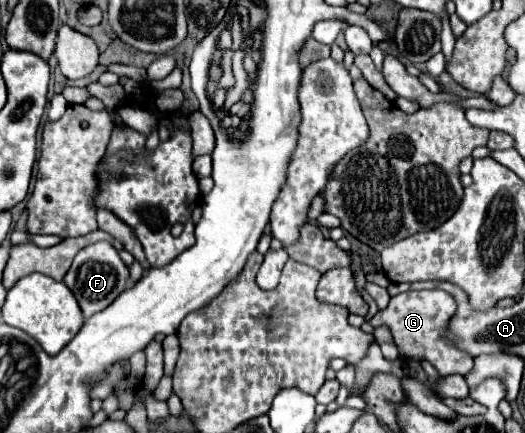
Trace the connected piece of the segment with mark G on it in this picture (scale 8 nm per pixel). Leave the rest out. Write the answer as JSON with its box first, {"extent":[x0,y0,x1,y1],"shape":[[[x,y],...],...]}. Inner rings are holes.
{"extent":[369,290,471,376],"shape":[[[419,290],[419,292],[403,292],[399,296],[393,296],[389,300],[389,306],[385,310],[379,310],[369,324],[373,326],[389,326],[393,340],[401,354],[411,356],[415,360],[427,358],[441,376],[447,374],[467,374],[471,370],[471,356],[465,352],[459,352],[453,348],[449,340],[443,338],[443,332],[447,328],[449,318],[455,312],[455,300],[451,294],[443,290]]]}

